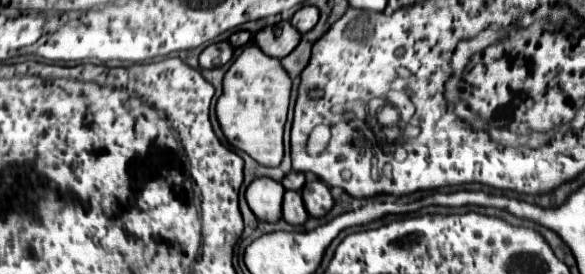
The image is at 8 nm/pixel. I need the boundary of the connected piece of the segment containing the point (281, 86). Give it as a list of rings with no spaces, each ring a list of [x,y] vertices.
[[[248,45],[224,75],[224,93],[216,103],[216,115],[226,139],[266,167],[282,163],[282,133],[286,123],[292,81],[280,61],[266,57],[258,45]]]

